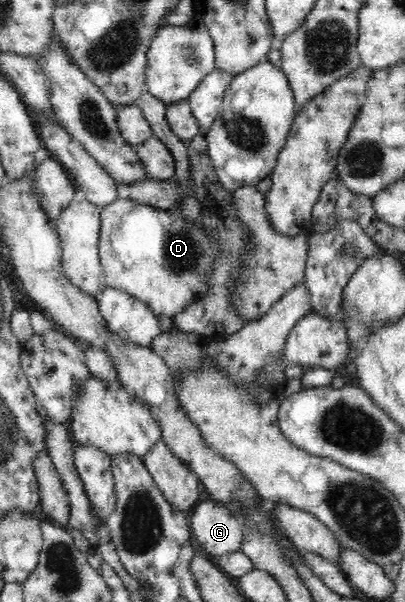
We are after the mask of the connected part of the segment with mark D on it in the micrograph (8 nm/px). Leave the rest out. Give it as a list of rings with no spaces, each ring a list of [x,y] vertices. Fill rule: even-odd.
[[[118,199],[106,205],[102,208],[101,217],[99,255],[107,287],[125,291],[145,304],[157,317],[172,317],[181,312],[194,298],[207,292],[207,279],[214,269],[218,246],[213,239],[205,235],[202,224],[188,222],[186,218],[182,218],[180,211],[170,214],[168,210],[131,199]]]

